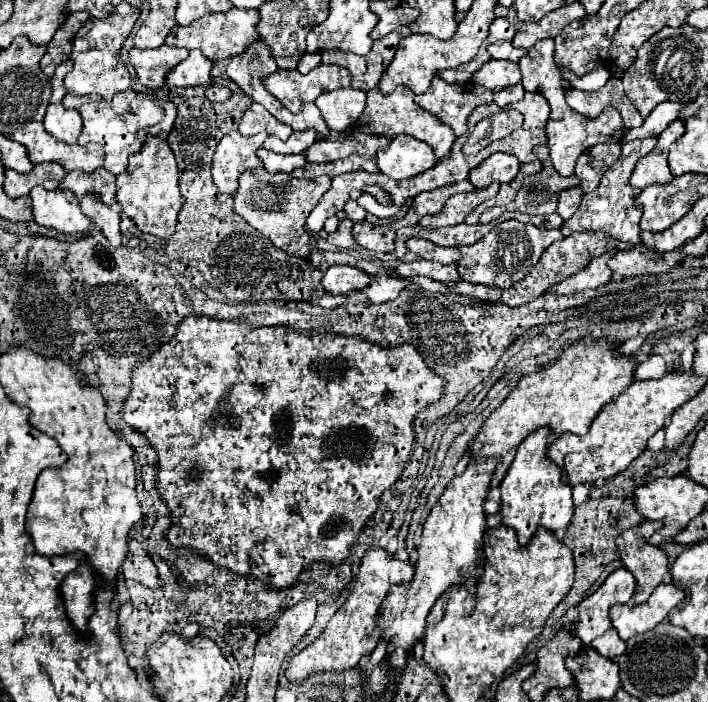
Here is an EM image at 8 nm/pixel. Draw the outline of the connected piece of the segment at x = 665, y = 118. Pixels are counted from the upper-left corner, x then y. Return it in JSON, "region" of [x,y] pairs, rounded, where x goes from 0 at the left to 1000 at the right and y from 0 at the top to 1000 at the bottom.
{"region":[[[936,145],[936,148],[925,151],[922,160],[911,168],[911,174],[903,182],[886,185],[886,191],[880,194],[880,202],[911,199],[911,197],[931,194],[956,168],[959,154],[965,154],[965,148],[956,148],[956,145]]]}

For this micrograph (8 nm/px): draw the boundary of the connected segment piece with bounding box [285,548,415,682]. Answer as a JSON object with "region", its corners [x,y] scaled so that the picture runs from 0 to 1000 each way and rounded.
{"region":[[[527,781],[518,783],[516,792],[510,795],[510,806],[504,815],[504,823],[499,829],[499,838],[493,843],[490,858],[473,872],[473,877],[462,886],[456,900],[422,932],[417,932],[408,940],[408,949],[403,954],[403,963],[417,972],[428,969],[445,957],[459,957],[459,954],[493,954],[507,946],[507,940],[516,932],[524,932],[532,915],[538,912],[538,895],[532,895],[532,875],[538,866],[538,858],[544,855],[549,835],[555,832],[575,832],[581,829],[581,821],[586,815],[586,806],[578,798],[564,798],[561,792]]]}

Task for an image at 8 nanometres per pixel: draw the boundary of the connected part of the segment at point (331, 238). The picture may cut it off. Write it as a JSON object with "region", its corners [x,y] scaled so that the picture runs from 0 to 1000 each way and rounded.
{"region":[[[490,311],[482,313],[479,316],[479,325],[470,333],[462,336],[462,345],[465,348],[473,348],[479,353],[493,353],[493,356],[504,353],[504,348],[501,348],[501,342],[496,336],[496,313],[490,313]]]}

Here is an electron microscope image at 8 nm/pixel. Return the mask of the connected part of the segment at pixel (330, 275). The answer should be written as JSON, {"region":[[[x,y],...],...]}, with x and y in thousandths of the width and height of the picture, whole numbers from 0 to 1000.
{"region":[[[465,379],[453,405],[465,419],[493,419],[513,413],[521,405],[521,393],[499,379]]]}

